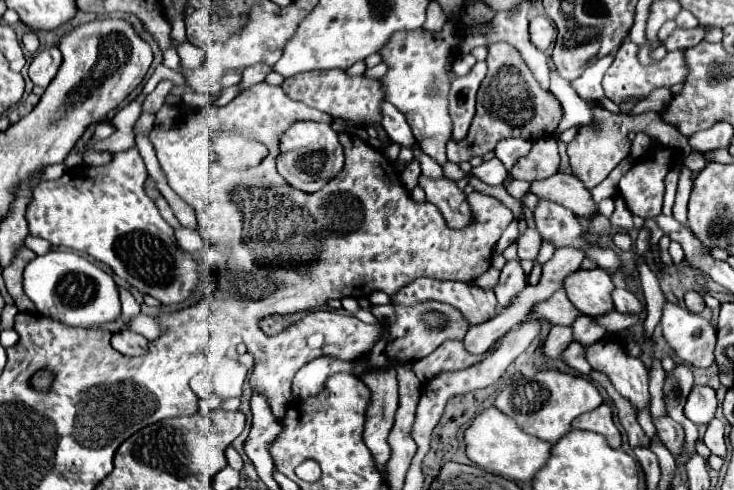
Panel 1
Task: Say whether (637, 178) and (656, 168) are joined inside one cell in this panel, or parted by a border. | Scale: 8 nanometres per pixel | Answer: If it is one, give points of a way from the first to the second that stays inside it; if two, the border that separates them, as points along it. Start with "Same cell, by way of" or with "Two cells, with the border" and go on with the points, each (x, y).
Same cell, by way of (644, 169)

